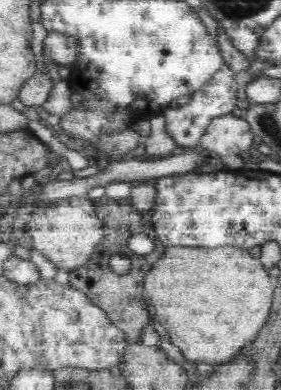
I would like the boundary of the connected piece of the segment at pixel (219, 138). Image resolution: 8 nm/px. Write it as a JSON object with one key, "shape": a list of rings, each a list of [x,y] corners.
{"shape":[[[227,113],[210,122],[206,133],[200,138],[199,146],[219,154],[226,169],[241,169],[245,166],[241,154],[251,148],[255,135],[245,116]]]}

